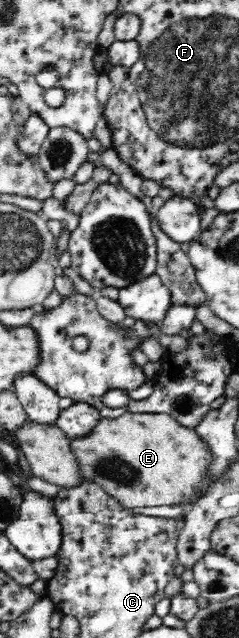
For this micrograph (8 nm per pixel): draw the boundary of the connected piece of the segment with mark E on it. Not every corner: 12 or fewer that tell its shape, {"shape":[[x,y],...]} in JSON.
{"shape":[[168,414],[70,438],[80,482],[127,509],[188,502],[209,460]]}

